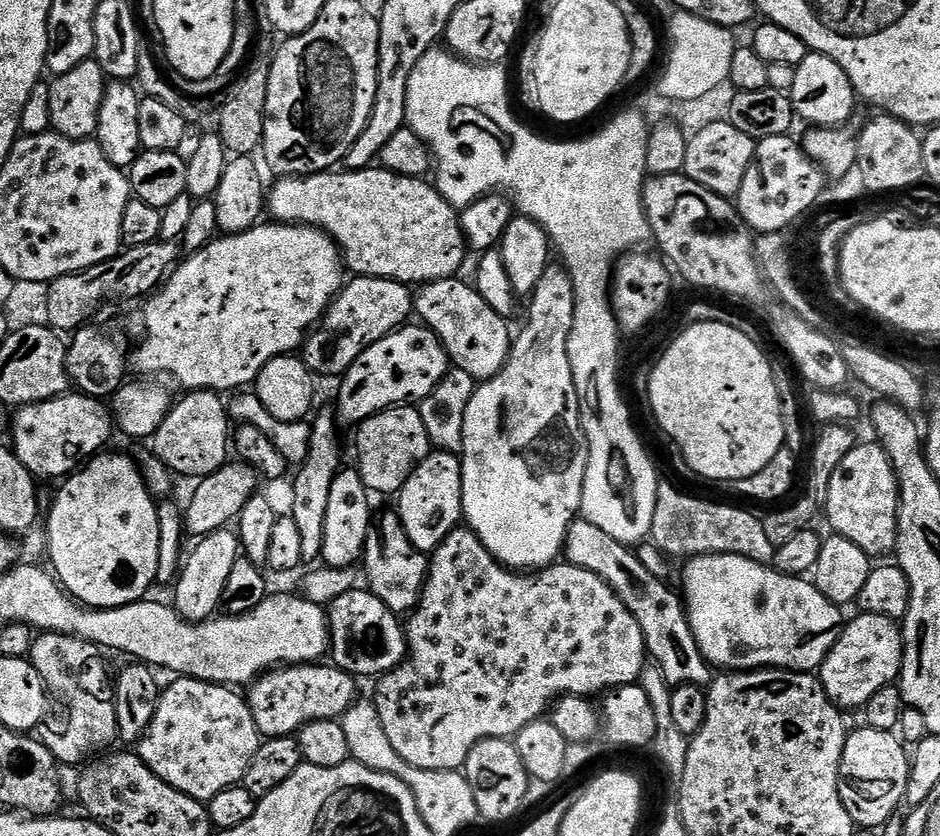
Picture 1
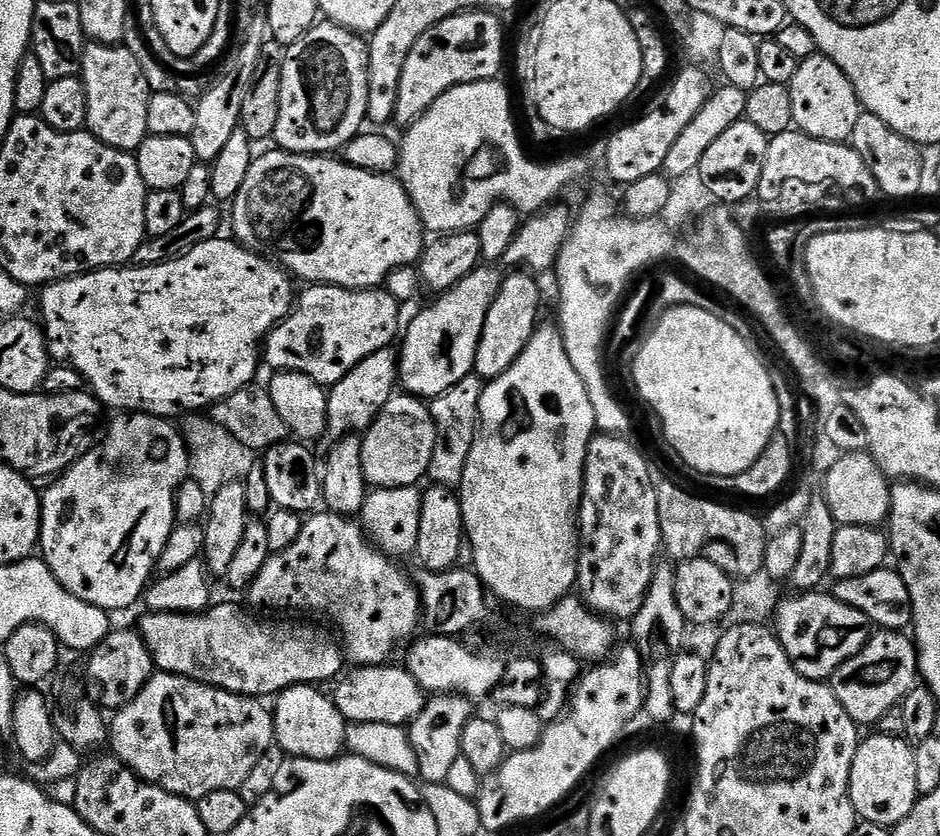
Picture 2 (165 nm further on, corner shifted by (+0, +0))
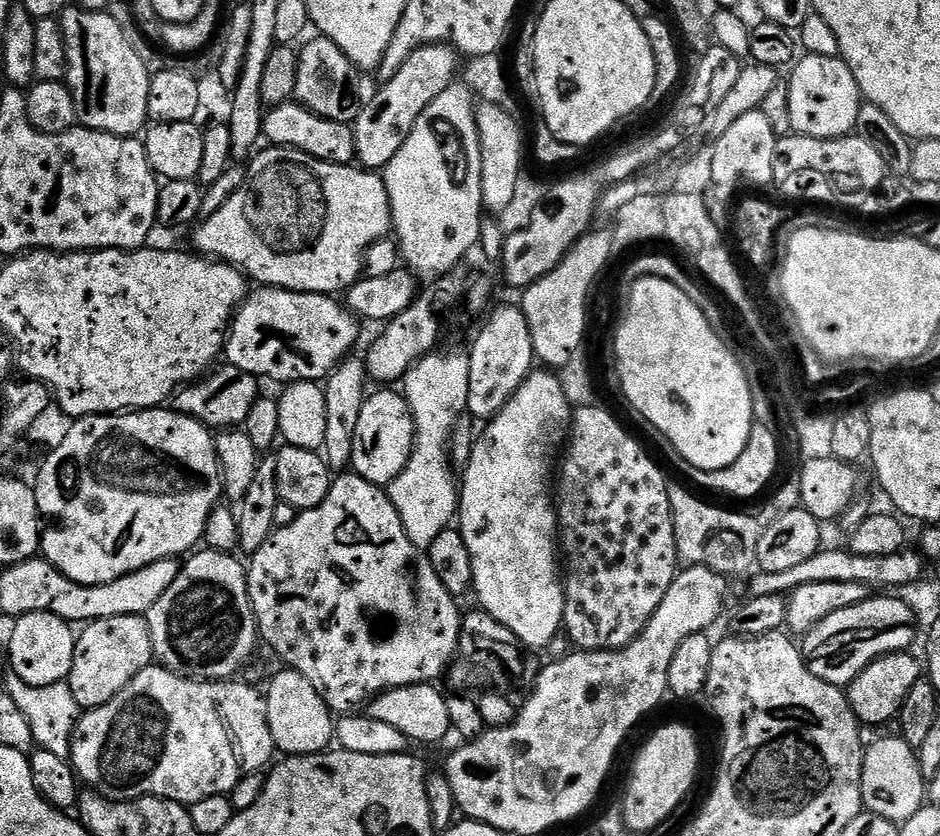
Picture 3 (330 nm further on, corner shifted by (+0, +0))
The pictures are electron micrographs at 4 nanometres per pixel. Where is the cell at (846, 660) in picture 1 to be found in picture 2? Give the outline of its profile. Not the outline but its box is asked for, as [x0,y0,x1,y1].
[830,631,918,726]

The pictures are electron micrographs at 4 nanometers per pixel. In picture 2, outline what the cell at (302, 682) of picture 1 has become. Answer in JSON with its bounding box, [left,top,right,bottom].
[334,666,426,726]

